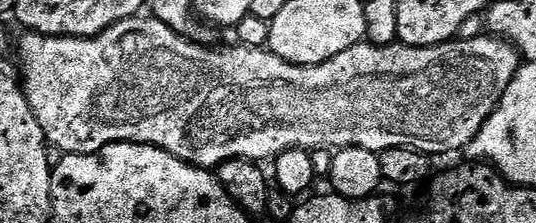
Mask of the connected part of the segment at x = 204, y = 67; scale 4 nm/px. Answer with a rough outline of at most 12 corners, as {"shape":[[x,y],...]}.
{"shape":[[26,32],[63,154],[189,166],[285,150],[465,151],[520,65],[505,38],[315,66],[180,37]]}

